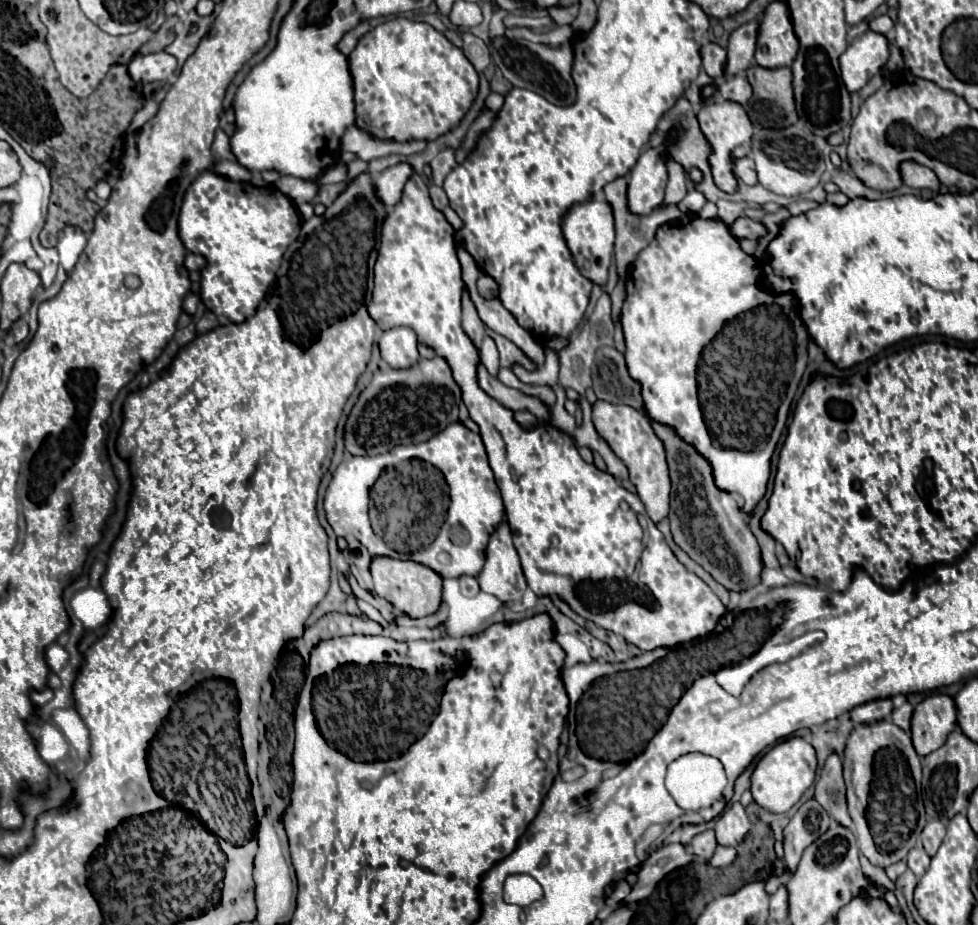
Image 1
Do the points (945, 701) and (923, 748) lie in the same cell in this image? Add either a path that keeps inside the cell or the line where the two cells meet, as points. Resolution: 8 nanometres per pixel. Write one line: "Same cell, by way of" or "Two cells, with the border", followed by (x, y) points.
Same cell, by way of (943, 725), (930, 743)

